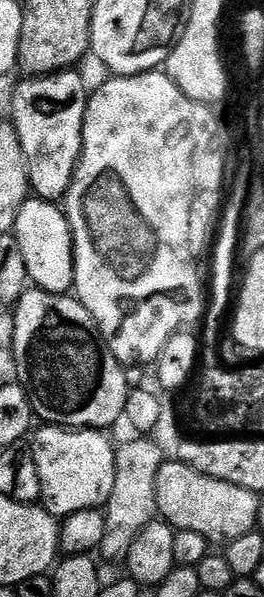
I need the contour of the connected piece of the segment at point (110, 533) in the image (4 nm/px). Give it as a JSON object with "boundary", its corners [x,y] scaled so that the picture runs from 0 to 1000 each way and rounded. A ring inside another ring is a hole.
{"boundary":[[[561,735],[492,739],[436,750],[436,792],[413,811],[413,821],[394,843],[398,896],[371,918],[379,928],[409,940],[432,938],[455,926],[462,911],[489,911],[511,903],[519,891],[549,883],[587,864],[587,836],[580,832],[580,802],[598,784],[621,774],[621,760],[602,744],[576,744]]]}

